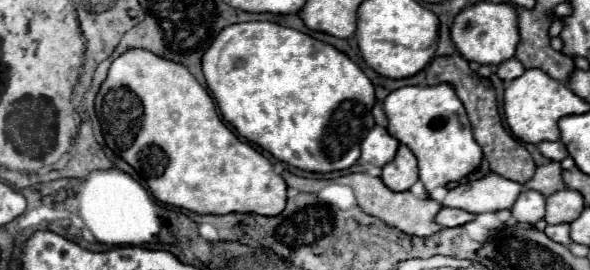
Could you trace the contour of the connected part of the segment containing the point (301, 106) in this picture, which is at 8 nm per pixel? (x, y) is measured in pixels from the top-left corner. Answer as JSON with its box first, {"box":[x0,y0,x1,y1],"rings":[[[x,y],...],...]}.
{"box":[201,22,375,174],"rings":[[[243,22],[243,24],[231,24],[227,28],[223,28],[217,38],[211,42],[211,46],[205,50],[203,58],[201,58],[201,68],[203,68],[203,74],[205,74],[205,80],[209,78],[209,90],[221,110],[221,116],[243,136],[247,138],[249,142],[261,146],[263,150],[267,150],[269,154],[273,154],[277,160],[281,162],[287,162],[295,168],[301,168],[301,170],[309,170],[309,172],[319,172],[319,174],[327,174],[327,172],[337,172],[337,170],[347,170],[351,168],[361,152],[359,152],[359,146],[361,146],[361,140],[363,136],[367,136],[367,132],[375,126],[373,122],[373,116],[371,116],[371,108],[375,104],[375,90],[373,90],[373,84],[371,80],[361,72],[361,68],[357,64],[353,64],[343,52],[335,50],[333,46],[329,44],[323,44],[321,40],[315,40],[311,38],[309,34],[303,34],[299,30],[293,30],[293,28],[285,28],[285,26],[279,26],[279,24],[273,24],[273,22]]]}

